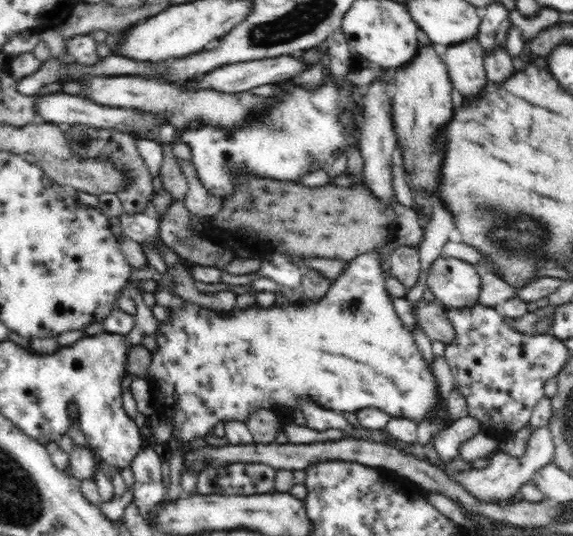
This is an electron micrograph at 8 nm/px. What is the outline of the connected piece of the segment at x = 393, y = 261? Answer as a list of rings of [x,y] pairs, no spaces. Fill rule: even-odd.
[[[400,246],[390,254],[387,268],[391,277],[394,277],[406,287],[416,286],[420,276],[419,249],[416,246]]]

